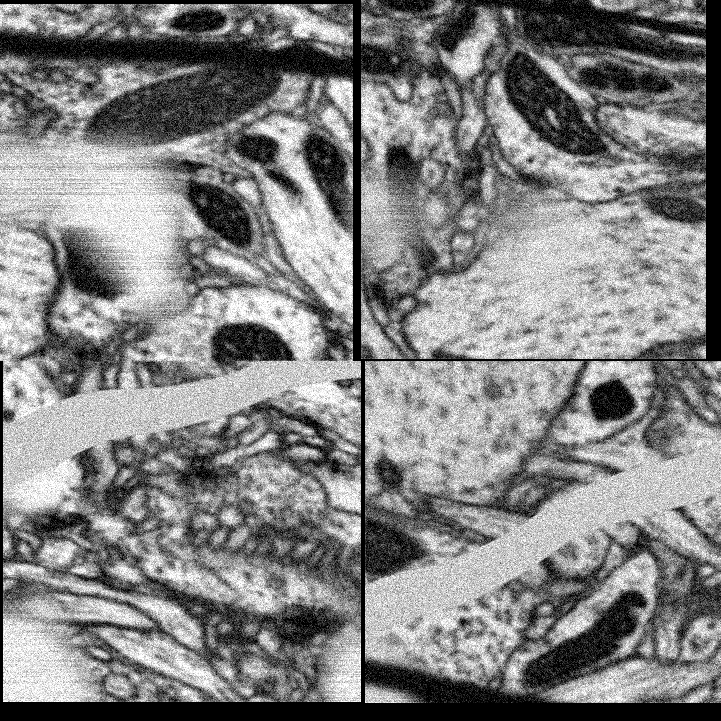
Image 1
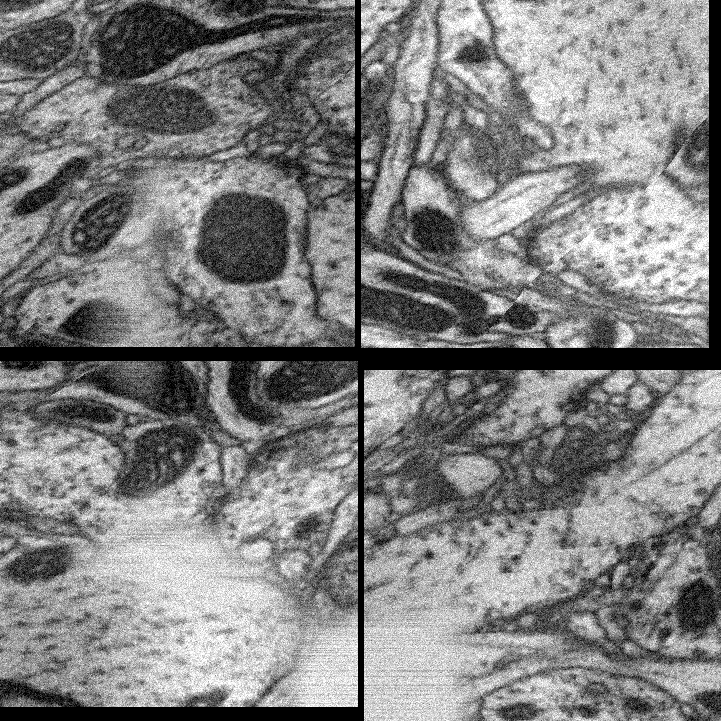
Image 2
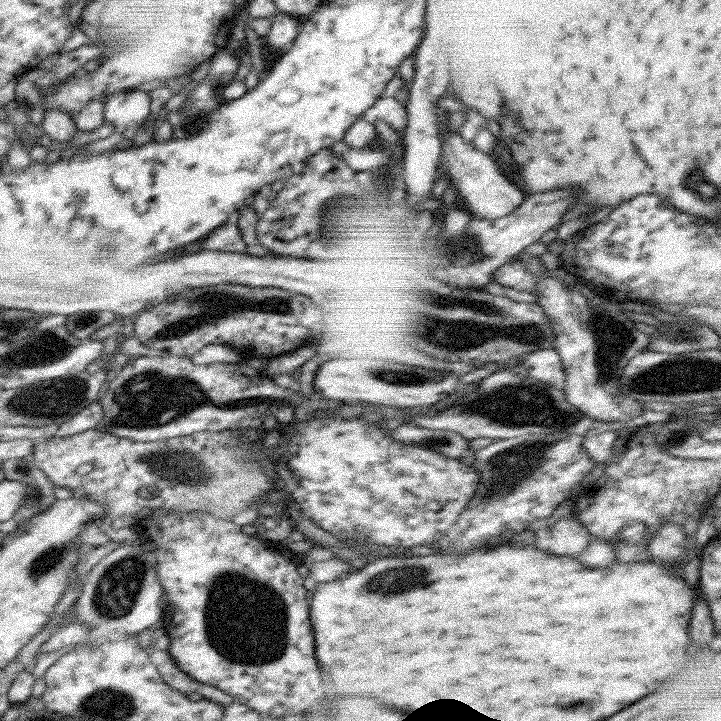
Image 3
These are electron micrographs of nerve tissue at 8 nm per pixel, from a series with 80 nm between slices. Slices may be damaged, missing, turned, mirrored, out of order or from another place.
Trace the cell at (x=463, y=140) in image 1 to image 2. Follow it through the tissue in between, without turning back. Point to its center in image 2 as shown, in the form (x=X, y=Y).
(x=236, y=462)

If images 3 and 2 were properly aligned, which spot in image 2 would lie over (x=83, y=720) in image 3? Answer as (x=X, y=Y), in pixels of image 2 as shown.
(x=72, y=340)

